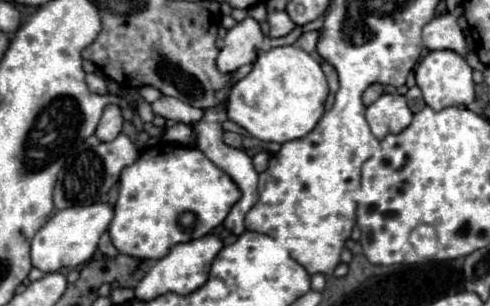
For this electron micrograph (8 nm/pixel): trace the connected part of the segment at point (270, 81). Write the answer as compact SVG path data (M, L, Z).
M296 45L274 47L268 51L262 51L258 55L252 71L232 87L230 97L228 97L226 115L230 121L234 121L236 125L246 129L252 137L256 137L260 141L286 143L286 141L308 135L316 127L316 123L320 121L320 117L324 113L326 97L328 97L328 85L326 85L326 77L322 73L318 59L314 59L310 53L306 53L304 49L300 49Z

